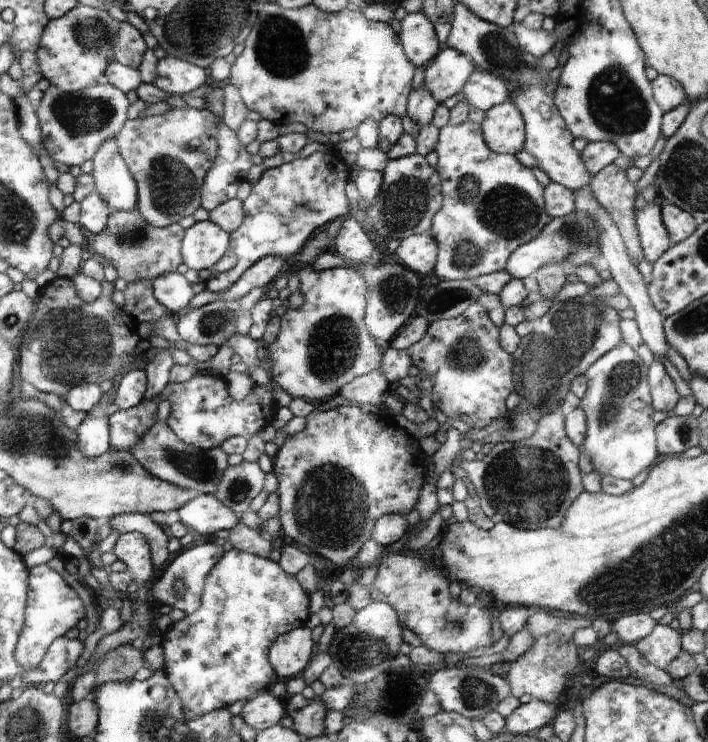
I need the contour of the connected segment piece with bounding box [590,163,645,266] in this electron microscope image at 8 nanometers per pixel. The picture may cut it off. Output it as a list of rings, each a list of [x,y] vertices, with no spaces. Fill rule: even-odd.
[[[612,163],[593,176],[590,188],[618,226],[630,262],[638,266],[645,257],[635,219],[634,200],[638,194],[635,183],[626,178],[625,170]]]

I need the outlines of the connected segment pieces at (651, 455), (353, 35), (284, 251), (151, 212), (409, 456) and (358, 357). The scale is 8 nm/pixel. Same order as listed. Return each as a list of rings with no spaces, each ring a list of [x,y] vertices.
[[[625,342],[601,356],[585,372],[587,390],[581,405],[587,418],[587,431],[581,448],[600,476],[632,480],[658,460],[646,372],[648,364]]]
[[[267,2],[259,6],[258,18],[244,41],[244,50],[231,65],[229,79],[240,93],[242,102],[248,106],[248,110],[258,112],[262,118],[270,120],[274,124],[280,126],[298,122],[298,124],[304,124],[308,131],[314,130],[314,132],[322,132],[322,134],[340,134],[344,130],[357,129],[366,119],[380,121],[388,115],[396,115],[401,119],[406,116],[406,100],[409,99],[408,94],[411,94],[414,70],[416,68],[414,68],[411,59],[408,56],[404,56],[402,40],[396,36],[396,32],[388,24],[372,22],[370,18],[366,18],[361,9],[356,11],[346,9],[338,12],[338,14],[332,14],[316,8],[314,4],[299,9],[285,9],[275,2]]]
[[[331,148],[327,152],[314,152],[303,159],[295,158],[276,168],[266,169],[261,178],[252,185],[251,193],[242,201],[243,221],[230,233],[231,247],[238,262],[229,271],[211,269],[205,282],[206,290],[218,294],[226,292],[260,259],[268,255],[280,256],[290,261],[300,252],[304,242],[324,224],[336,218],[344,218],[350,212],[350,197],[347,193],[348,170],[340,160],[340,154]]]
[[[171,108],[164,114],[128,119],[115,136],[138,182],[138,210],[152,226],[167,227],[201,207],[206,174],[218,156],[216,119],[208,108]]]
[[[351,404],[348,406],[340,406],[326,412],[312,412],[310,416],[306,416],[306,427],[302,432],[296,432],[292,436],[286,438],[286,442],[282,444],[282,448],[278,449],[274,461],[273,473],[278,479],[277,493],[279,496],[279,511],[278,518],[282,520],[282,528],[284,532],[298,544],[306,546],[308,550],[312,550],[312,553],[334,562],[336,566],[346,567],[350,564],[350,560],[357,558],[358,551],[361,546],[368,539],[372,539],[372,531],[374,530],[376,523],[379,522],[382,516],[387,514],[400,514],[400,516],[406,516],[418,502],[418,494],[420,494],[420,488],[422,488],[422,478],[424,478],[424,460],[418,456],[418,446],[414,444],[414,440],[406,434],[402,428],[398,427],[393,417],[376,415],[372,413],[362,413],[358,405]]]
[[[308,265],[298,276],[304,302],[299,308],[288,309],[281,317],[280,332],[267,347],[272,360],[272,380],[292,398],[324,400],[338,394],[350,380],[380,366],[383,354],[364,320],[370,289],[359,269],[334,267],[316,271]]]

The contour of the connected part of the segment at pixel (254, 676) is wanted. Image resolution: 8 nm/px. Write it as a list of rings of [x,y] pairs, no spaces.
[[[236,549],[226,551],[222,555],[222,558],[220,558],[220,560],[210,569],[208,576],[205,578],[204,592],[202,592],[200,608],[197,608],[196,612],[192,612],[192,614],[185,614],[184,618],[178,622],[172,623],[171,627],[161,634],[162,641],[160,644],[162,645],[164,652],[164,662],[166,662],[166,666],[164,666],[163,669],[180,696],[180,702],[182,702],[182,705],[184,706],[184,713],[187,714],[188,720],[200,718],[204,712],[215,711],[220,708],[228,708],[229,706],[232,706],[234,702],[248,701],[250,698],[254,698],[258,695],[260,690],[268,690],[272,678],[276,678],[277,675],[274,674],[274,670],[272,670],[272,666],[270,666],[270,662],[268,661],[269,648],[280,634],[307,626],[307,620],[310,615],[308,610],[309,602],[310,595],[304,592],[302,586],[300,586],[300,583],[298,583],[298,580],[294,578],[294,576],[290,576],[290,574],[286,574],[286,572],[282,570],[280,563],[269,559],[269,557],[259,557],[252,553],[246,553]]]

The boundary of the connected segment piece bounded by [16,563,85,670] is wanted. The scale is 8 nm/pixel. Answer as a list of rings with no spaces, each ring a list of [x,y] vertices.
[[[47,563],[32,568],[27,627],[23,630],[16,650],[16,658],[20,664],[25,669],[36,670],[39,667],[38,664],[46,660],[46,654],[55,640],[68,634],[83,617],[85,617],[85,611],[82,600],[60,572],[56,572]]]

